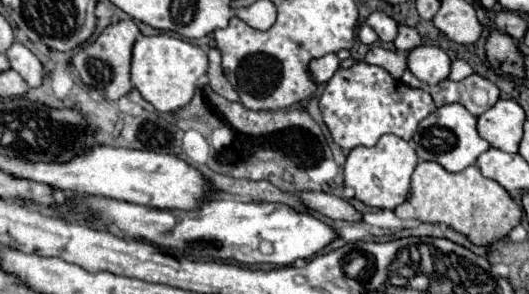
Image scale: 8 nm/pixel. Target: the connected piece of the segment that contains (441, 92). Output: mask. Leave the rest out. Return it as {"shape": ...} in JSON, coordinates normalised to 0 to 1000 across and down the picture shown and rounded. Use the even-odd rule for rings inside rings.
{"shape":[[[773,235],[762,248],[758,262],[762,282],[769,282],[773,296],[800,296],[803,310],[811,310],[819,323],[819,344],[826,364],[845,357],[845,350],[868,350],[875,357],[890,391],[909,391],[913,378],[921,378],[924,364],[932,364],[943,337],[943,303],[936,282],[928,282],[924,269],[894,248],[871,276],[853,276],[853,269],[837,269],[826,289],[807,289],[796,282]]]}

